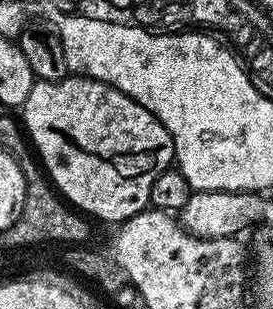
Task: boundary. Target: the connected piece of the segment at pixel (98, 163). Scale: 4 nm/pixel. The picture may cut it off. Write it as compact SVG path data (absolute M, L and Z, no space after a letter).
M69 76L57 82L33 81L22 113L23 129L53 187L77 211L93 219L119 224L140 213L150 203L154 180L173 165L176 156L170 132L149 110L118 92L118 88L93 78Z

